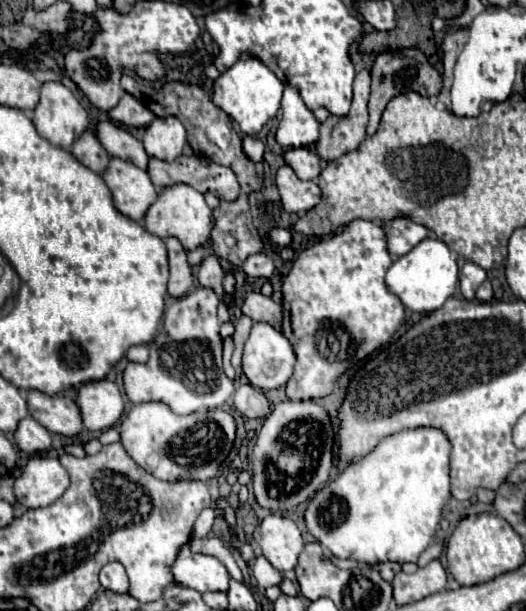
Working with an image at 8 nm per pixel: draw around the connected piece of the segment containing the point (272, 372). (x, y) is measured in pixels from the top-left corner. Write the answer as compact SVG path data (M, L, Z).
M254 323L252 333L244 347L244 357L242 357L242 369L244 369L246 377L250 379L250 385L264 389L264 391L278 389L278 387L286 385L286 381L292 377L294 363L296 363L296 355L292 351L290 341L280 331L276 331L272 325Z

